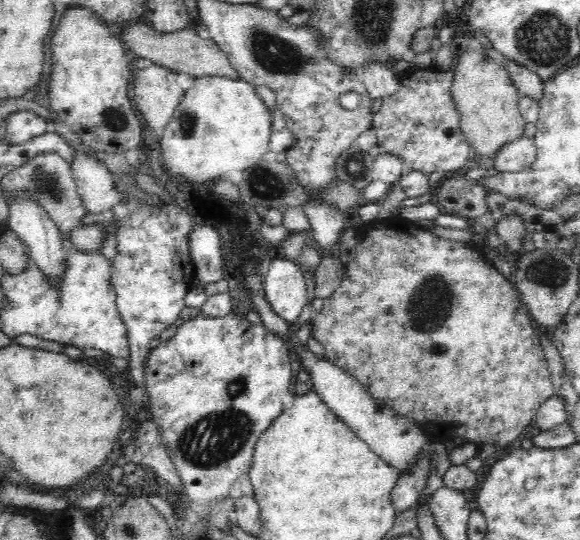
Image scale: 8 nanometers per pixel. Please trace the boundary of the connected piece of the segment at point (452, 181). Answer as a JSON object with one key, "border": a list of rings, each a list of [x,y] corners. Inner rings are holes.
{"border":[[[460,173],[448,175],[435,190],[435,197],[437,204],[467,221],[489,210],[483,185],[465,179]]]}

